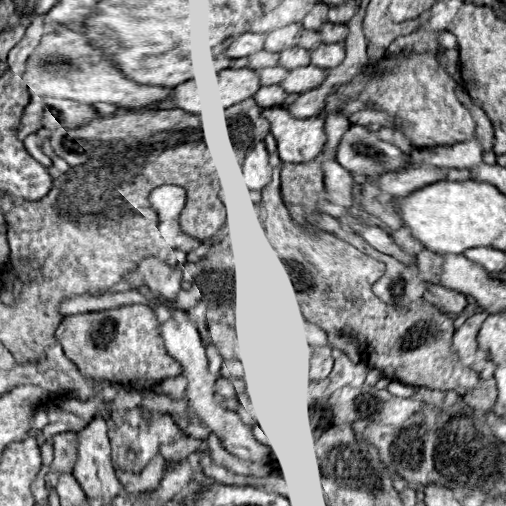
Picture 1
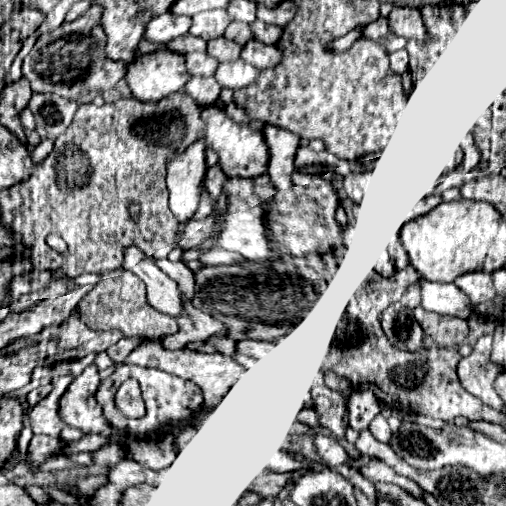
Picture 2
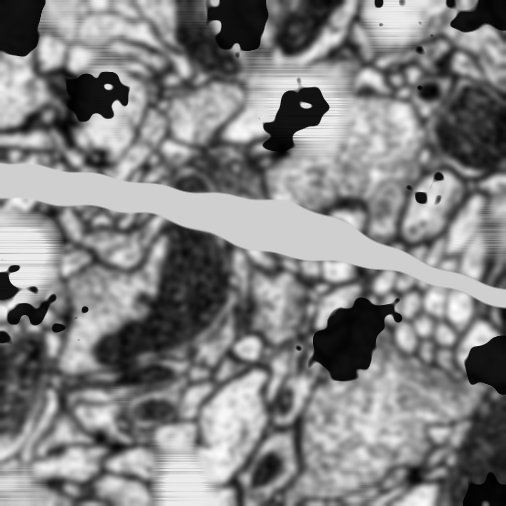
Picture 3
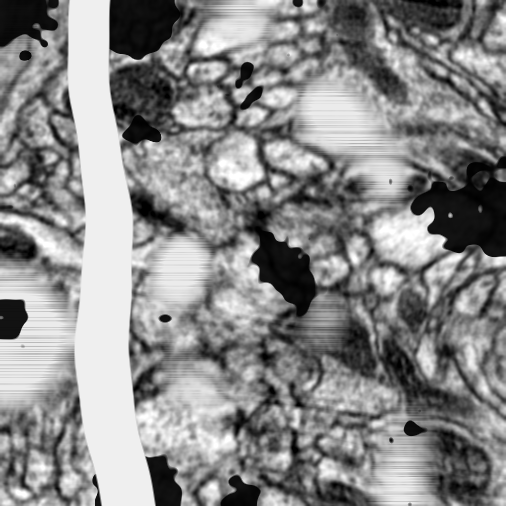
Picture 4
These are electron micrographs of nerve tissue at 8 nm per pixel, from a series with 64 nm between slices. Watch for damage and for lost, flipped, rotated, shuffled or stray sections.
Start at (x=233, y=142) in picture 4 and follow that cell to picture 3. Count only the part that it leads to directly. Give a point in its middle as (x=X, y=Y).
(x=338, y=269)

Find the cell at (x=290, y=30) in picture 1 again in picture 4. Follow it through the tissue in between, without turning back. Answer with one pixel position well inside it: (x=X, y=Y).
(x=251, y=55)

